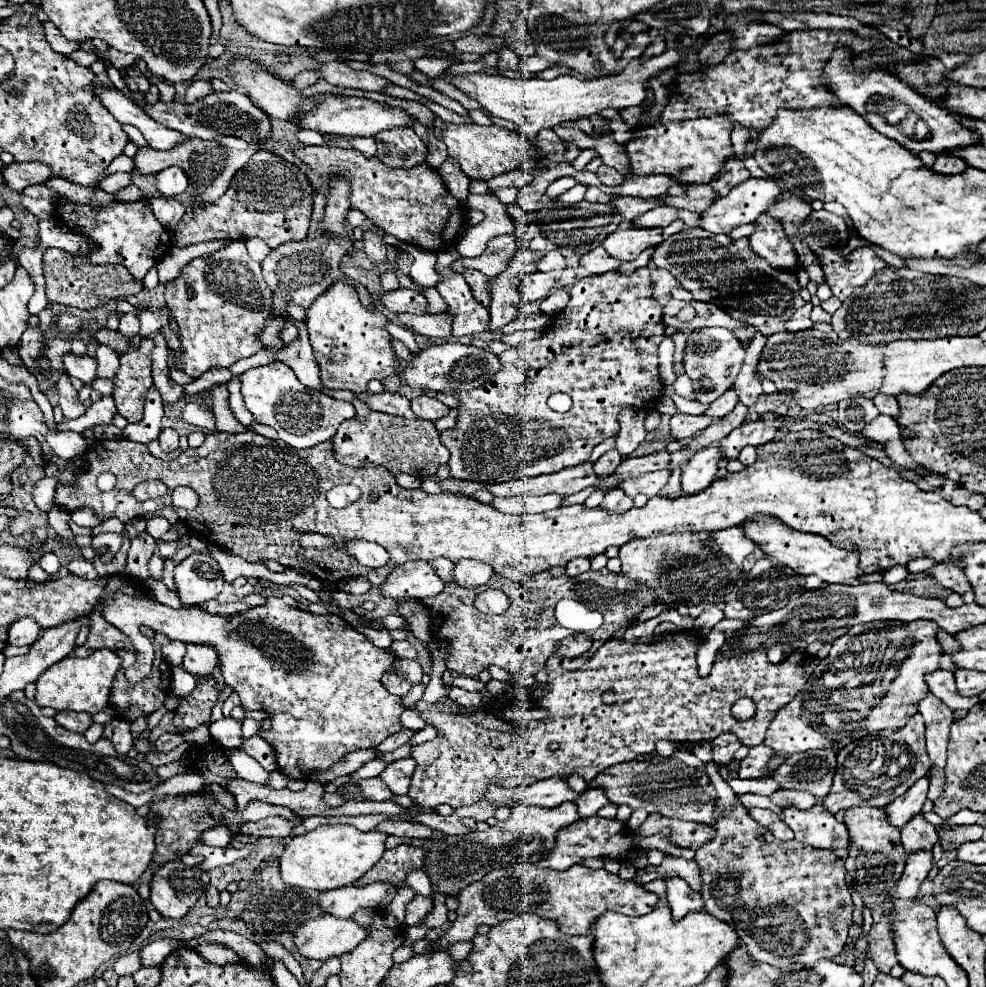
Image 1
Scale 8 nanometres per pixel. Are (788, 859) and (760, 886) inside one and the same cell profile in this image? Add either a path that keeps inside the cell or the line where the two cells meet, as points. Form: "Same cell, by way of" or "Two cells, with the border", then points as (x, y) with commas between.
Same cell, by way of (775, 874)

